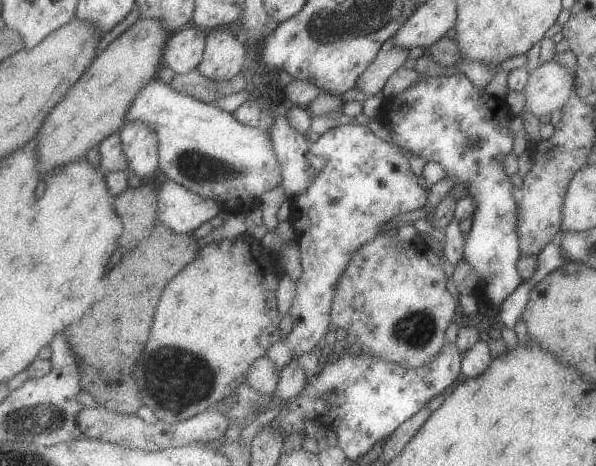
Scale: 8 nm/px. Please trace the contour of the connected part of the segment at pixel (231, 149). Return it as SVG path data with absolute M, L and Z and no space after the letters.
M160 78L141 90L126 122L131 120L145 122L159 134L160 174L216 200L224 211L250 214L266 192L285 180L273 136L265 128L244 124L235 113L183 94Z

